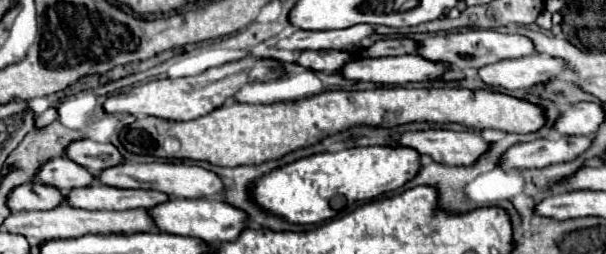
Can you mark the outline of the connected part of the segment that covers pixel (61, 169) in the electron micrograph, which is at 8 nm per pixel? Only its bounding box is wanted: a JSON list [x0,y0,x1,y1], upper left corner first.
[38,157,94,191]

